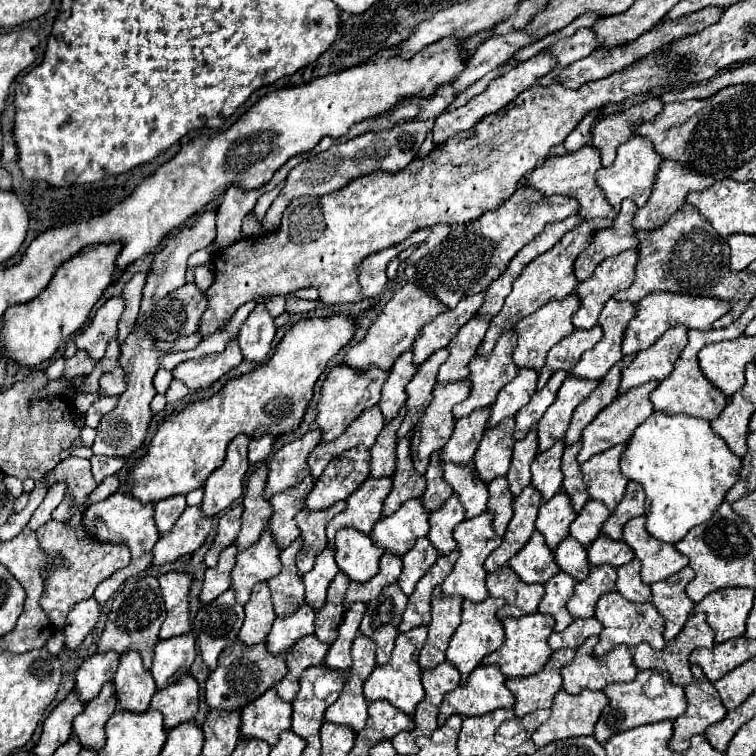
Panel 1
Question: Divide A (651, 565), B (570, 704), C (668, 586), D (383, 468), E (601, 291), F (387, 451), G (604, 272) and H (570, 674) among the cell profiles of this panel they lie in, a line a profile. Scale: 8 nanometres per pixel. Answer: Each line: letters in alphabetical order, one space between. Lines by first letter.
A
B
C
D F
E G
H

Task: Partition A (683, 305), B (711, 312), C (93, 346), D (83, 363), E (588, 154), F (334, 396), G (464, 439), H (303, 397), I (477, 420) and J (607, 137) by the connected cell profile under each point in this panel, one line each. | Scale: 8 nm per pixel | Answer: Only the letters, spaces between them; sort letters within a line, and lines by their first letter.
A B
C
D
E
F
G I
H
J

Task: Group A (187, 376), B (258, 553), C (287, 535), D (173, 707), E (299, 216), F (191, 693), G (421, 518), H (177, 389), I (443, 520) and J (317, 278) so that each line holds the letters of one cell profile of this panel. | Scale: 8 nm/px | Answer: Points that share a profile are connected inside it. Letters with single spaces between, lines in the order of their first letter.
A
B
C
D F
E J
G
H
I

